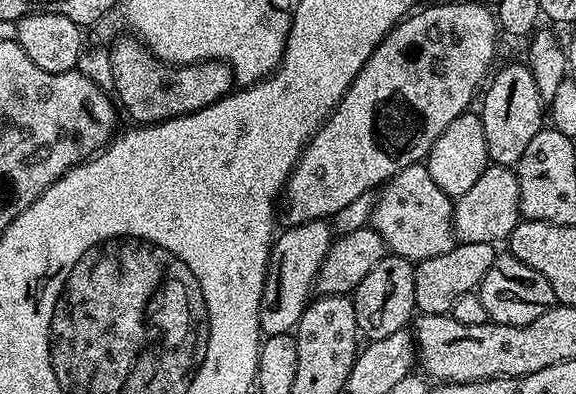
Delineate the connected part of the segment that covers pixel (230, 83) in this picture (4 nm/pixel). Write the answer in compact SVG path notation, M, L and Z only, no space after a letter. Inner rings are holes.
M141 42L118 43L109 48L112 61L113 90L118 91L116 99L126 106L128 114L138 125L147 123L163 123L166 119L174 119L178 115L187 115L193 111L212 105L217 99L223 99L231 94L235 86L234 74L226 63L216 59L207 59L204 63L188 63L178 65L166 80L158 80L159 60ZM122 102L122 103L121 103Z

